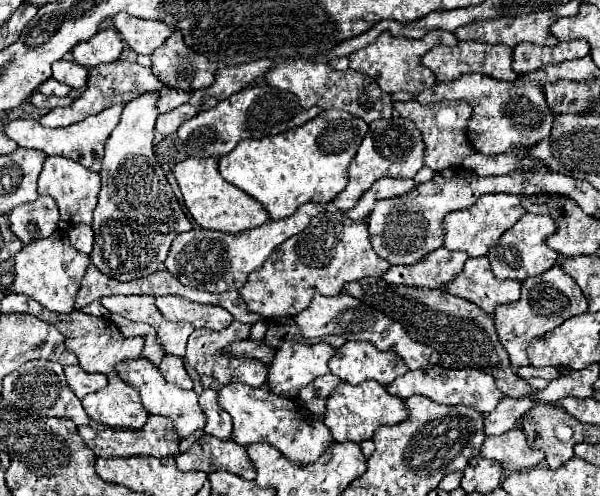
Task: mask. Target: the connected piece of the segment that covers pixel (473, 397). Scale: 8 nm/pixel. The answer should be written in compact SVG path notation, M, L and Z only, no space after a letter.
M431 366L427 370L409 370L407 374L399 376L395 382L387 384L385 390L399 398L409 398L413 394L421 394L433 402L451 404L451 406L469 406L481 414L489 414L491 410L495 410L499 398L503 398L503 392L495 386L493 378L489 374L483 374L473 368L451 370L451 368L443 368L443 366Z

